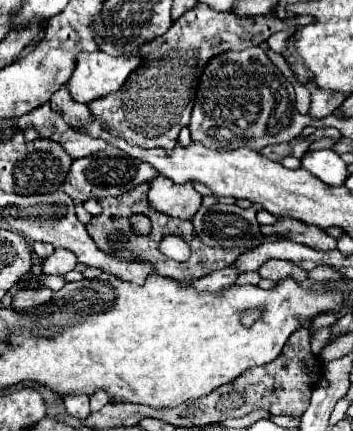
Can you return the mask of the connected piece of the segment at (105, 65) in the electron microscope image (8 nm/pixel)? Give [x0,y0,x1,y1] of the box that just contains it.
[69,51,143,103]

